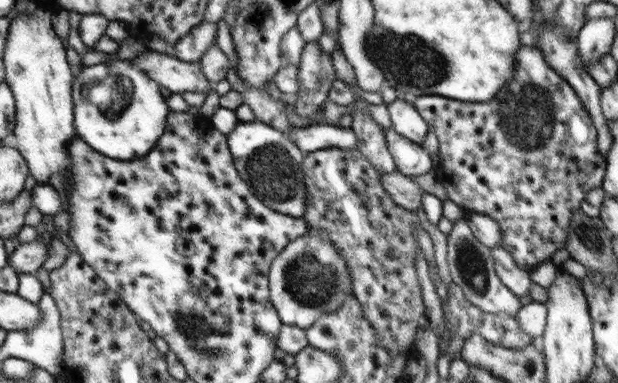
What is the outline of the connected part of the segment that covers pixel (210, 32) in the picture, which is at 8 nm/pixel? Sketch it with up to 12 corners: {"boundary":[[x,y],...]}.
{"boundary":[[199,23],[177,41],[179,60],[199,63],[216,44],[217,23]]}

